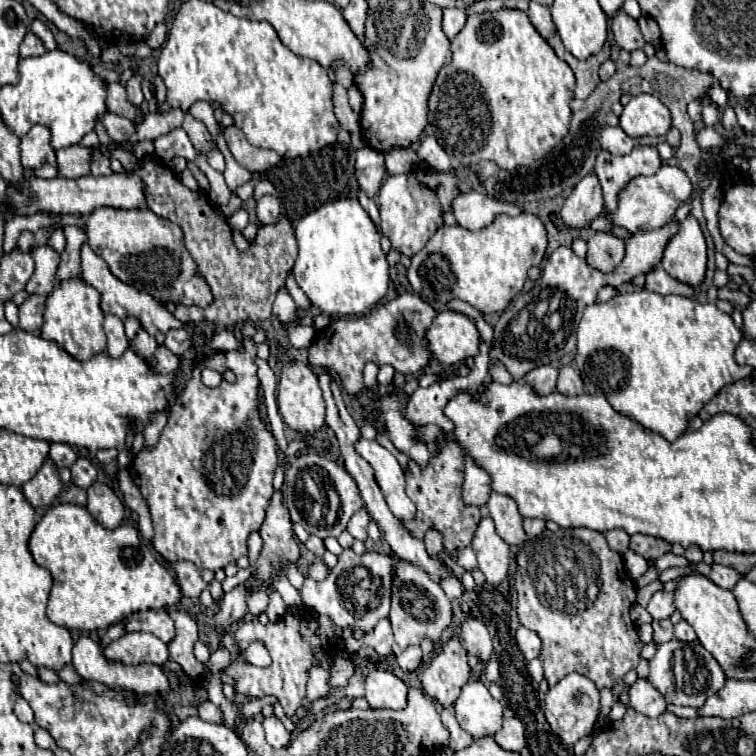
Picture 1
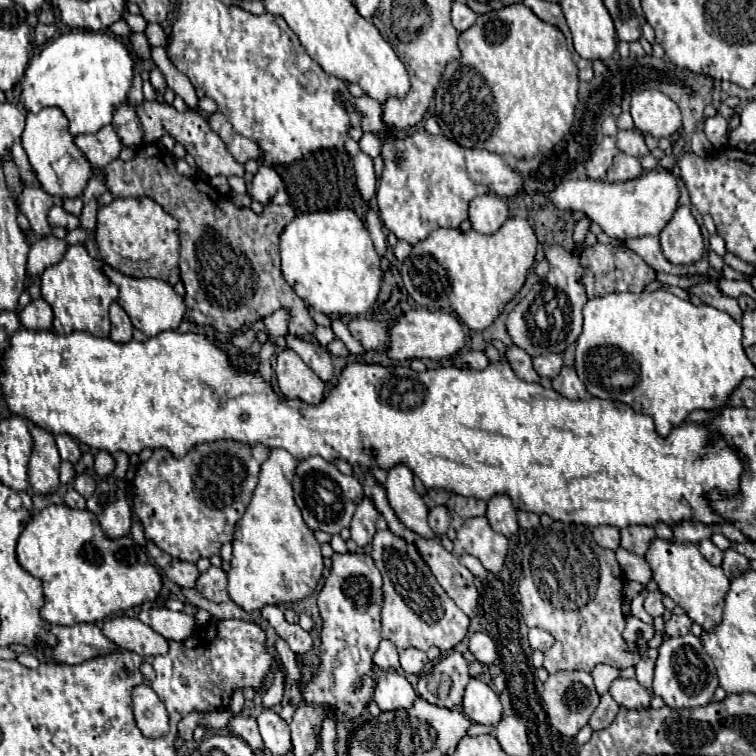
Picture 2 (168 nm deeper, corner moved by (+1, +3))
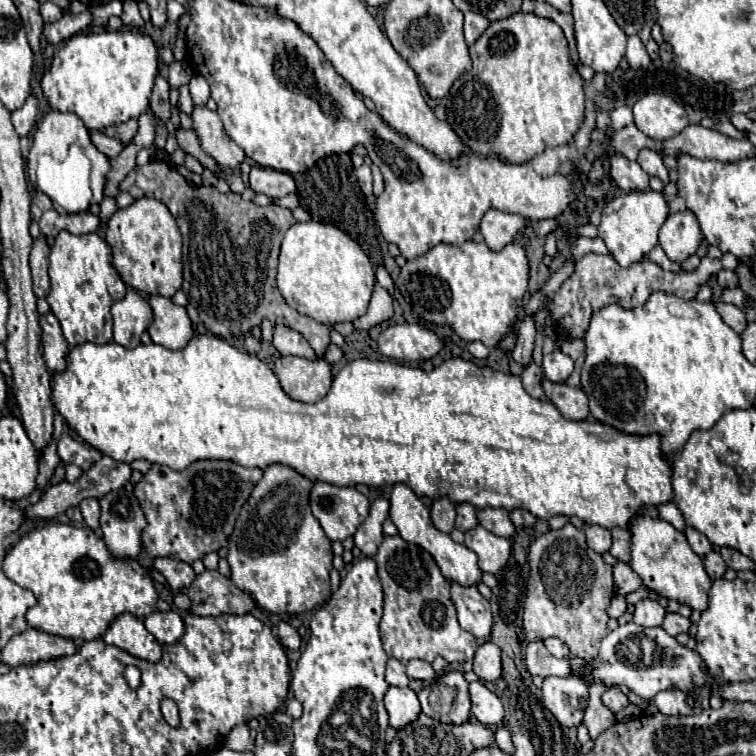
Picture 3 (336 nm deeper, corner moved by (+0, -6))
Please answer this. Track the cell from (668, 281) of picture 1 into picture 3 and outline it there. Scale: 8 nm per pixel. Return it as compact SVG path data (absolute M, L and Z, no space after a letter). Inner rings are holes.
M717 302L717 310L721 312L723 320L727 326L731 326L737 334L741 334L747 326L747 320L745 320L745 312L733 304L723 304L723 302Z

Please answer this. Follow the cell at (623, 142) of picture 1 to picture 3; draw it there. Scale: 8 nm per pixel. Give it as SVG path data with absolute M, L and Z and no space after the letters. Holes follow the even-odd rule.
M645 148L645 150L641 150L641 156L639 156L637 162L641 164L641 168L643 168L649 176L657 176L657 178L661 178L661 182L665 182L665 184L669 182L669 170L667 170L667 166L663 164L663 158L661 158L659 152L653 152L653 150Z

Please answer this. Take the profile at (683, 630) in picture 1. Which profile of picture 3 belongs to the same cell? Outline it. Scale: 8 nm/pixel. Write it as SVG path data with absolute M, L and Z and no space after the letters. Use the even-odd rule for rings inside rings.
M667 612L665 620L663 620L663 630L669 632L671 636L677 636L681 632L687 632L689 624L691 624L689 618L685 618L685 616L677 614L677 612Z

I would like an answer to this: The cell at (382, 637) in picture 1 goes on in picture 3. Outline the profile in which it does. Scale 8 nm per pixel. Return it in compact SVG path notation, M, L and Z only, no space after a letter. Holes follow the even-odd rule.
M389 658L389 662L387 662L385 678L387 678L387 682L389 682L391 686L403 688L403 686L409 684L409 678L407 678L407 674L405 674L405 666L403 666L399 660L393 660L393 658Z

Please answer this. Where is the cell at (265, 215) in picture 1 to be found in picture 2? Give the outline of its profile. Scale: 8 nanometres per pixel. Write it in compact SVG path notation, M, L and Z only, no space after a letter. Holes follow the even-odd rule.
M260 165L258 173L254 175L254 181L252 181L250 197L262 205L268 205L280 187L282 187L280 175L274 169L270 169L268 165Z

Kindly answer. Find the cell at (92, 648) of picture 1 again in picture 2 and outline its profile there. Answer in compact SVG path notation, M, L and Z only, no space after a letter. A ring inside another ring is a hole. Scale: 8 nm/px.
M80 623L72 627L62 625L46 625L46 627L56 635L58 645L54 649L38 645L38 649L52 655L60 663L80 665L94 657L112 655L118 651L118 647L110 639L106 639L96 625Z

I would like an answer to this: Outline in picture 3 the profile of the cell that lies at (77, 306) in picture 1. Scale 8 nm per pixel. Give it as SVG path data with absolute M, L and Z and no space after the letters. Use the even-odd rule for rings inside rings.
M61 230L55 238L55 246L51 248L51 292L47 294L47 302L51 312L59 318L63 336L69 346L79 346L85 342L107 344L113 340L113 318L111 306L121 300L127 292L125 282L111 262L111 246L97 232L75 236L67 230Z

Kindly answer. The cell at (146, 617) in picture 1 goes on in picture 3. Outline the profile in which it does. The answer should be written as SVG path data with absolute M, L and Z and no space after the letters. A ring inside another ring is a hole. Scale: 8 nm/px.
M173 610L153 612L145 618L145 626L161 644L175 644L181 638L181 632L185 632L181 616Z

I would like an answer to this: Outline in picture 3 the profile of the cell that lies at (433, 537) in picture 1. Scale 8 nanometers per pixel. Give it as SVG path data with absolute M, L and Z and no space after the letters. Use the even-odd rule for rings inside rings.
M447 496L433 500L431 520L433 520L437 530L449 534L453 530L453 524L455 524L455 504Z

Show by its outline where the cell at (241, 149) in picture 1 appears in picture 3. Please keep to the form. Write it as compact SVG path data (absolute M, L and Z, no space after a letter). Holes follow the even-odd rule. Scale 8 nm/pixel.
M195 106L191 120L203 152L223 168L239 168L245 160L245 152L227 136L219 114L211 112L207 106Z

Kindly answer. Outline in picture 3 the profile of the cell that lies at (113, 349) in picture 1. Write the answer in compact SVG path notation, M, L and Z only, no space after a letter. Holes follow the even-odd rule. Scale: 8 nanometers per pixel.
M129 288L125 298L113 304L113 338L117 344L135 348L141 344L141 334L151 326L153 310L147 296Z

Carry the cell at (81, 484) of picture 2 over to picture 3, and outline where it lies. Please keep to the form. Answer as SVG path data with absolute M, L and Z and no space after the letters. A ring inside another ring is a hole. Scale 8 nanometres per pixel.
M89 498L89 500L83 500L81 504L79 504L79 508L81 508L81 514L83 514L83 518L85 518L85 524L91 528L91 530L95 530L95 532L99 532L99 502L95 500L95 498Z

